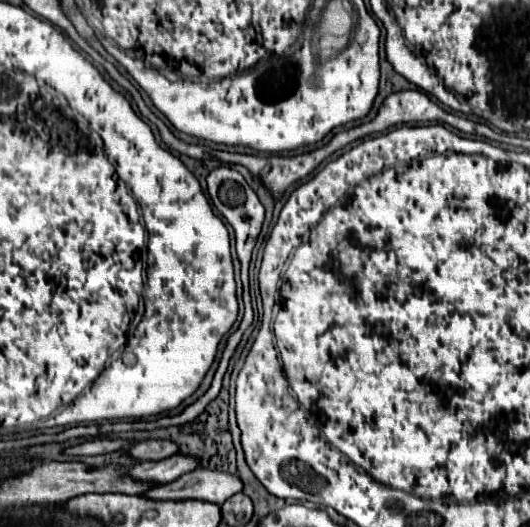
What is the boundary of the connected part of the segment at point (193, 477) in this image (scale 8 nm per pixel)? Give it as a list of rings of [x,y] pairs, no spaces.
[[[199,469],[189,475],[181,475],[173,483],[157,485],[153,491],[147,491],[147,497],[153,499],[201,499],[215,505],[221,505],[231,495],[243,491],[243,481],[239,473],[229,471],[211,471]]]

